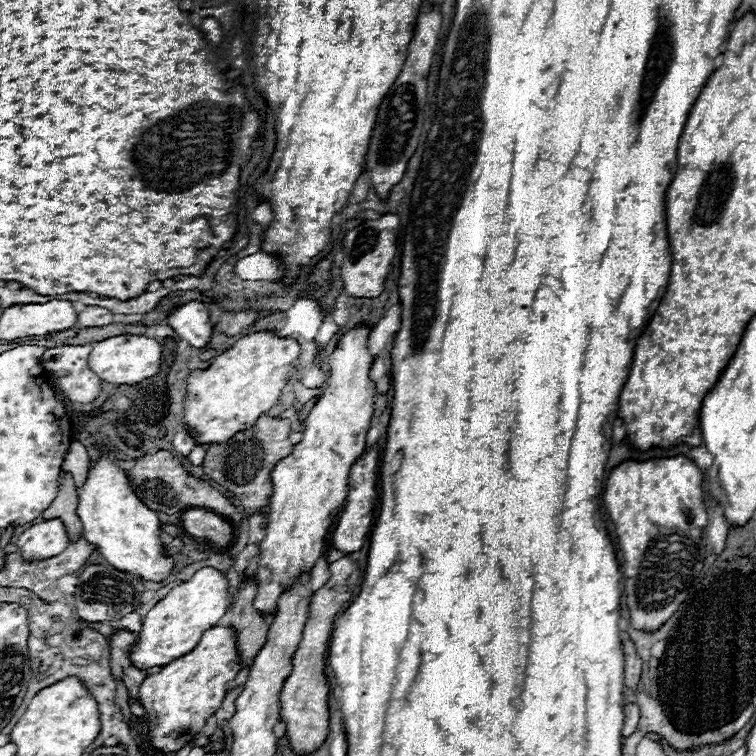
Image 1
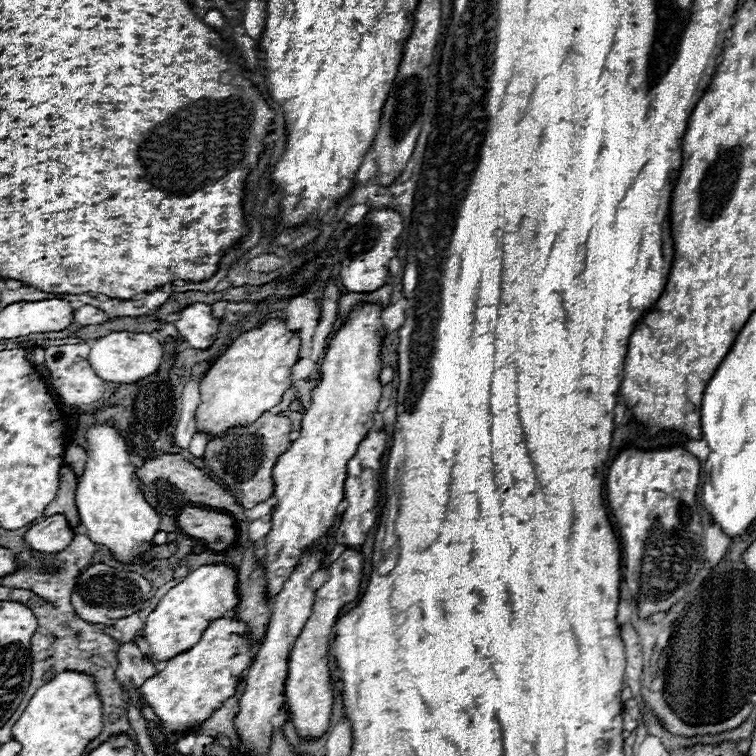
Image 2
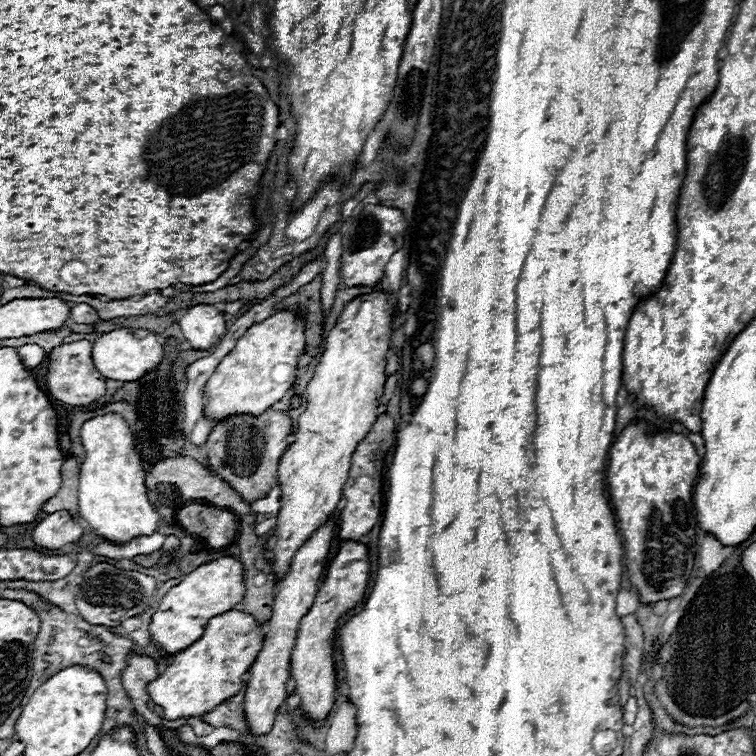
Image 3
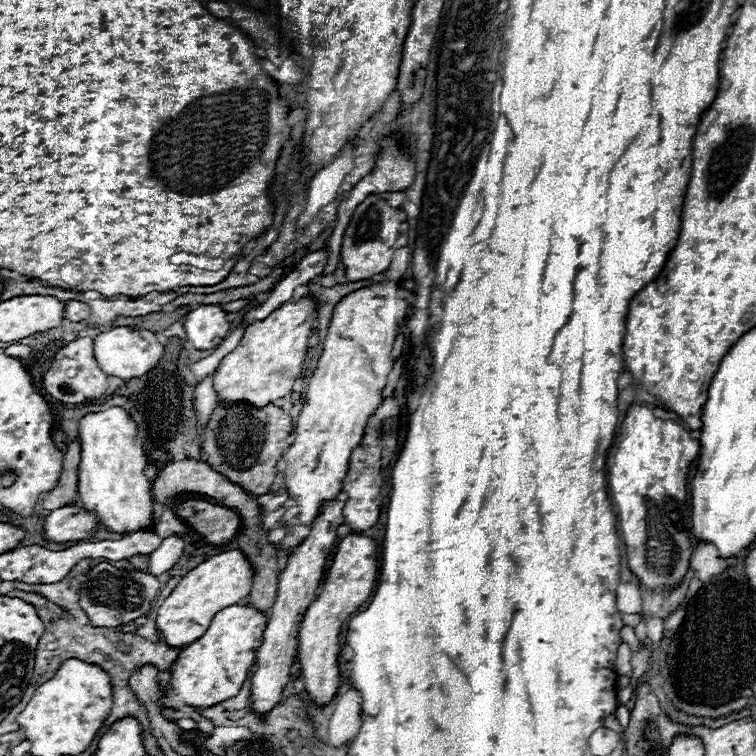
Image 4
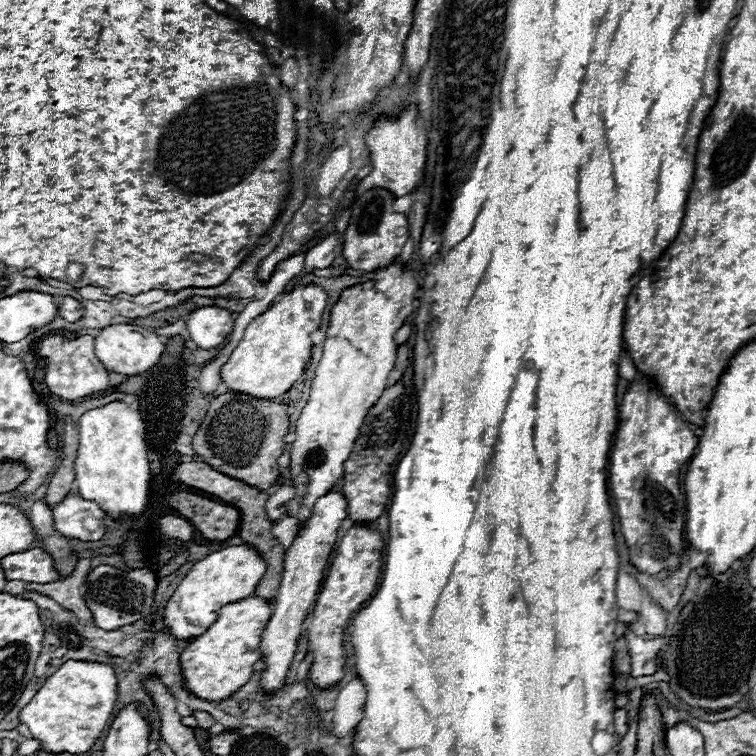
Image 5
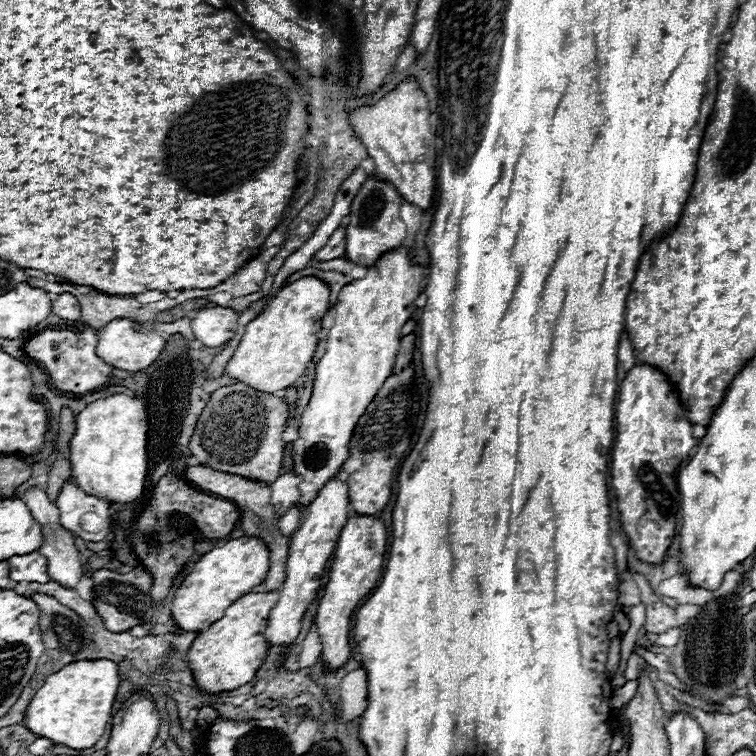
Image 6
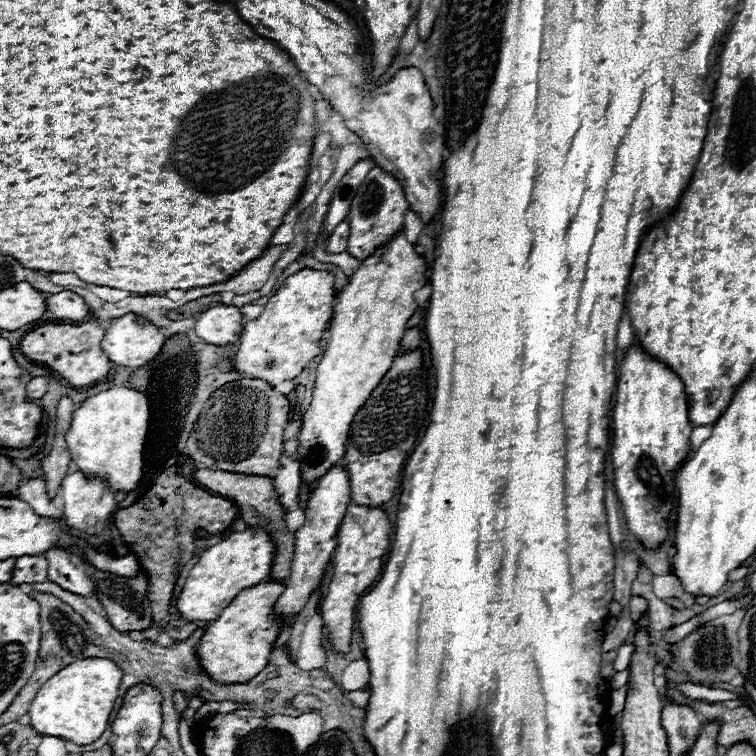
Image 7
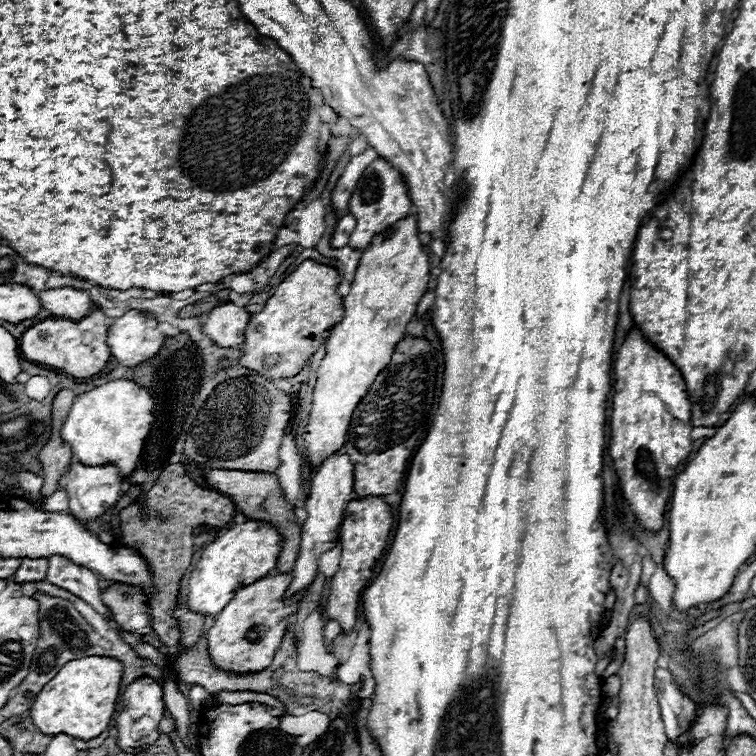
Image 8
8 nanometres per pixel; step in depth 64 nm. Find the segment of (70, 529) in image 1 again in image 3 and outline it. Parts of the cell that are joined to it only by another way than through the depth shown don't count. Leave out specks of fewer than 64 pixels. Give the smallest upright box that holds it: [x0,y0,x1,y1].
[42,458,80,518]

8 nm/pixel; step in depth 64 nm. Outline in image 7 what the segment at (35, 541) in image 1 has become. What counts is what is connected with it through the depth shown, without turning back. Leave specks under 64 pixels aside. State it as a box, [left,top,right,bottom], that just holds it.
[60,472,116,536]

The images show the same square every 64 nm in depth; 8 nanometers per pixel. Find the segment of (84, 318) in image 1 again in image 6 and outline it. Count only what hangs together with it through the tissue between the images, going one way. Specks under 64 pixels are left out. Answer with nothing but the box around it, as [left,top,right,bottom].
[52,294,80,320]

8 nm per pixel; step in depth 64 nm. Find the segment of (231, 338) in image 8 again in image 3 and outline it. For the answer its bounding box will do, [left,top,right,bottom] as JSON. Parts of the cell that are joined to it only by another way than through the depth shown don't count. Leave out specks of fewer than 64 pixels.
[178,304,226,350]

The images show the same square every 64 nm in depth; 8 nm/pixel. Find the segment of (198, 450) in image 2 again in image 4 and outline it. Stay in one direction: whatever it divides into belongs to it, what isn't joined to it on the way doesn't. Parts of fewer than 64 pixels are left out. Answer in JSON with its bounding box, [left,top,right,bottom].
[196,376,216,434]

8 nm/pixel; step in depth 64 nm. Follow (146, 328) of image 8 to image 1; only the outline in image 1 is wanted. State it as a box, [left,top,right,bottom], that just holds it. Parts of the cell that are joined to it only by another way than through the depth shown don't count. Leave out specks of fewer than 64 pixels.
[88,334,162,384]

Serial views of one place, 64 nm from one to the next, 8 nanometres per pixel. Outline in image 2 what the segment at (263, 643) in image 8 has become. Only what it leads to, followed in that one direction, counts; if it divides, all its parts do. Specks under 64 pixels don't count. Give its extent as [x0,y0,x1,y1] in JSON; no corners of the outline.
[140,618,254,744]

